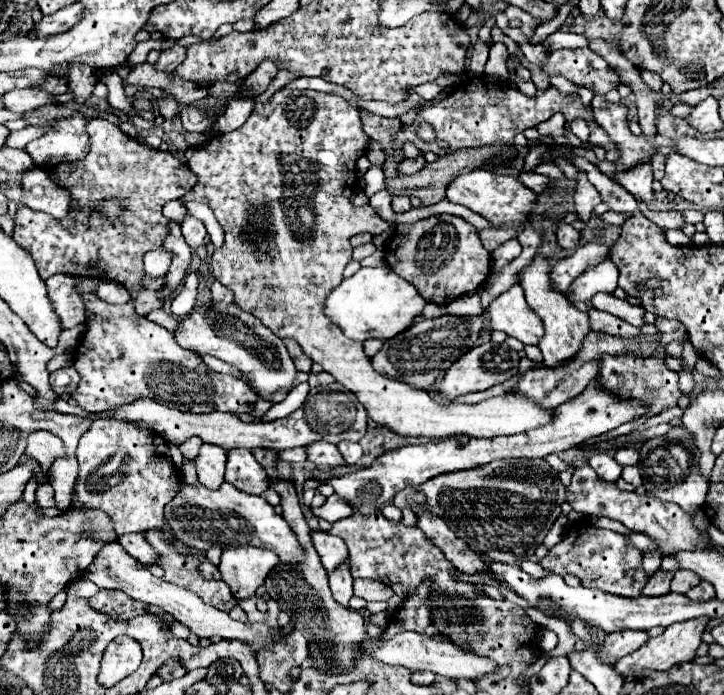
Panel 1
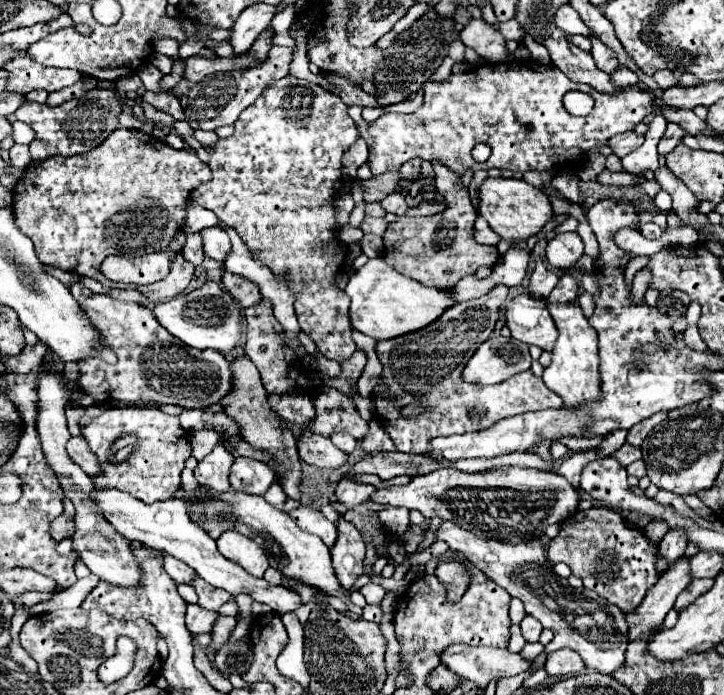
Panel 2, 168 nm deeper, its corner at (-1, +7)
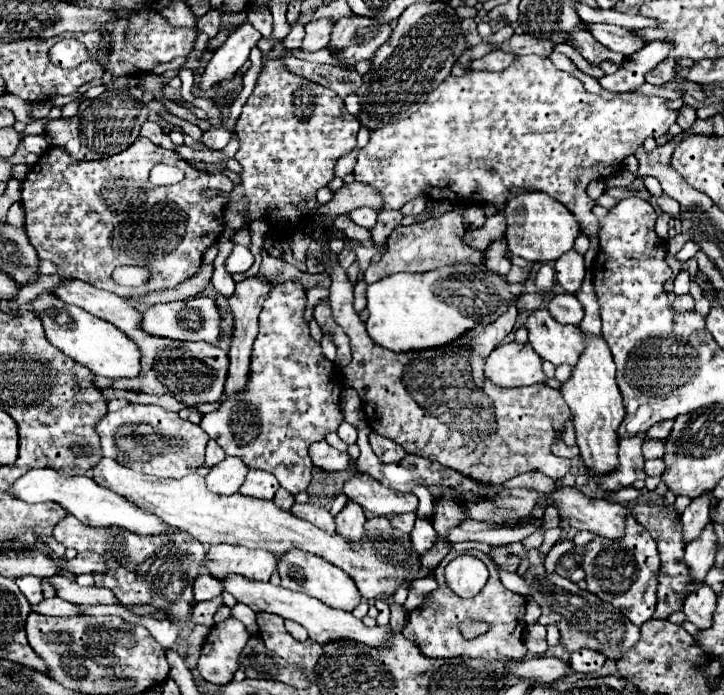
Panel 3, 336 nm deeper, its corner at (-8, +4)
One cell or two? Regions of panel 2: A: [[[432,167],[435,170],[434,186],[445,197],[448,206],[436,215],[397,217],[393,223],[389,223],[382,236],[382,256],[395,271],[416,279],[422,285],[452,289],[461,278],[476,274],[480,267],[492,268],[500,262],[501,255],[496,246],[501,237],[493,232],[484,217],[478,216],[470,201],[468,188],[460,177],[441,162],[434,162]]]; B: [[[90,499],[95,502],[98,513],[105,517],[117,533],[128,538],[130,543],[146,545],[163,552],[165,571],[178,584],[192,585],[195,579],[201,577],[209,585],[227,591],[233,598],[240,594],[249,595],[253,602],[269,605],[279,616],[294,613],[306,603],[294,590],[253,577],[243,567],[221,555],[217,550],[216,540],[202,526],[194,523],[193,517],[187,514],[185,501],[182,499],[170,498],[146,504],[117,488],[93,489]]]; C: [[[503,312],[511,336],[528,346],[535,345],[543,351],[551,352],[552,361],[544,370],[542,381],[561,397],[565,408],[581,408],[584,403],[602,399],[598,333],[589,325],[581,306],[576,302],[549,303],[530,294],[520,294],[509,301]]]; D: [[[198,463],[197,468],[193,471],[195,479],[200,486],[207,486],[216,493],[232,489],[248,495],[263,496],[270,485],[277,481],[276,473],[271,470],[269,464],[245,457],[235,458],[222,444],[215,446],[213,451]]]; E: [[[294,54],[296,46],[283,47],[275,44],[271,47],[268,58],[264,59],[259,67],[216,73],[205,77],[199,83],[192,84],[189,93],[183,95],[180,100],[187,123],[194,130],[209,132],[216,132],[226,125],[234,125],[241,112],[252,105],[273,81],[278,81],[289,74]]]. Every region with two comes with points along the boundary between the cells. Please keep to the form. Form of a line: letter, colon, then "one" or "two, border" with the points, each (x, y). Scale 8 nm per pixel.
A: two, border (478, 216), (474, 220), (472, 227), (473, 237), (481, 244), (495, 246)
B: two, border (163, 553), (167, 552), (182, 560), (198, 576)
C: two, border (547, 302), (548, 313), (557, 330), (557, 337), (551, 352)
D: two, border (235, 458), (230, 466), (228, 476), (231, 488)
E: one

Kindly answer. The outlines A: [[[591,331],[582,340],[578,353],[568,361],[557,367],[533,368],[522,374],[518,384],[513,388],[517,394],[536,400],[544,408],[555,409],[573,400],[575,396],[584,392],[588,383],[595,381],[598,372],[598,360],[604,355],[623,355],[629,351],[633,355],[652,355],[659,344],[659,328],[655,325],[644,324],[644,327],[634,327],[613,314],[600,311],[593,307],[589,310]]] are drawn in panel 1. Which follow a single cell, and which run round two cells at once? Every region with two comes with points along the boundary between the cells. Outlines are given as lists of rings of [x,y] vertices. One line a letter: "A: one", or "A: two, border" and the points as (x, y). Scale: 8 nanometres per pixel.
A: two, border (641, 327), (639, 335), (628, 337), (612, 335), (604, 331), (591, 331)

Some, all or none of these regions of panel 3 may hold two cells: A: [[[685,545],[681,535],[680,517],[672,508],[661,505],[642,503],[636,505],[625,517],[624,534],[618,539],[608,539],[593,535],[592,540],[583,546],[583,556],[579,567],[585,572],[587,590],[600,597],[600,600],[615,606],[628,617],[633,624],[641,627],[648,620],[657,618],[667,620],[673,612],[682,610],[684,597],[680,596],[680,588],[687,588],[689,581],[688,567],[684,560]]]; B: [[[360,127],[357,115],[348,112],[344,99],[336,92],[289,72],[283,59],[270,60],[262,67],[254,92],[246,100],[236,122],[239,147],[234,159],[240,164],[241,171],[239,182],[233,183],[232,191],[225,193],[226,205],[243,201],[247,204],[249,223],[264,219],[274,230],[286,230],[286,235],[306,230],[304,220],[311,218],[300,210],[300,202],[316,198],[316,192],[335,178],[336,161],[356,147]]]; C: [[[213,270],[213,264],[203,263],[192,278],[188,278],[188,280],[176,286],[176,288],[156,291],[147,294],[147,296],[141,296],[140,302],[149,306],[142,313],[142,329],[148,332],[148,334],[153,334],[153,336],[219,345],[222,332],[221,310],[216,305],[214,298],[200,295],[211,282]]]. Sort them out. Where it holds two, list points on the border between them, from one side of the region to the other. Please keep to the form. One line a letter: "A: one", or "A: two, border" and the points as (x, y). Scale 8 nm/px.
A: two, border (628, 513), (654, 540), (659, 555), (660, 566), (653, 617)
B: one
C: two, border (199, 295), (153, 303), (149, 306)

